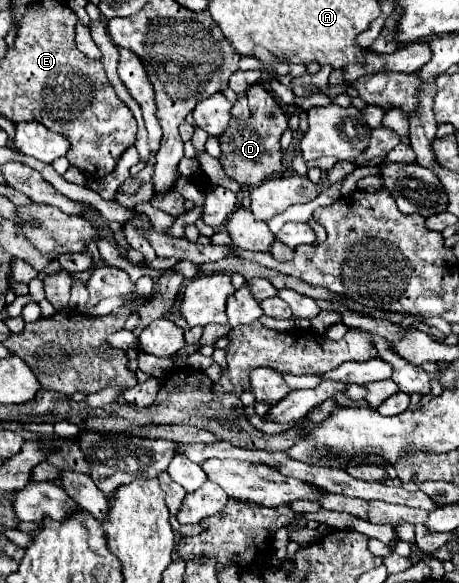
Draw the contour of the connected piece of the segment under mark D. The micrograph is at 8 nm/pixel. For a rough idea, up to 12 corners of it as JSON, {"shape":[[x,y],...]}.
{"shape":[[262,86],[220,136],[224,172],[254,188],[280,172],[288,118]]}

